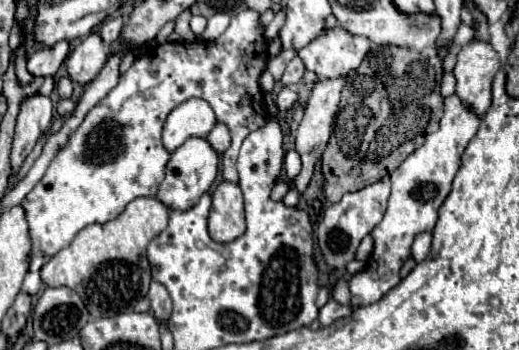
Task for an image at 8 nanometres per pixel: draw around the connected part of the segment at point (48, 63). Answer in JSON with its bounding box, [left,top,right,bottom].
[28,42,68,76]

